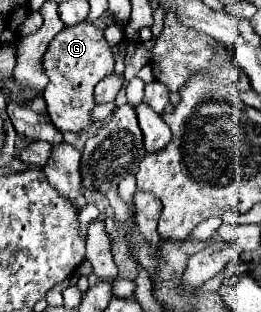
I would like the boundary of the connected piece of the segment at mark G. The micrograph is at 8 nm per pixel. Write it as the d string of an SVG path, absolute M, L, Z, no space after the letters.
M89 23L61 29L43 56L43 70L49 77L49 85L45 87L43 97L49 105L49 117L53 125L61 131L73 131L77 135L85 133L93 123L93 89L103 77L113 73L113 53L111 45L103 37L103 31Z

